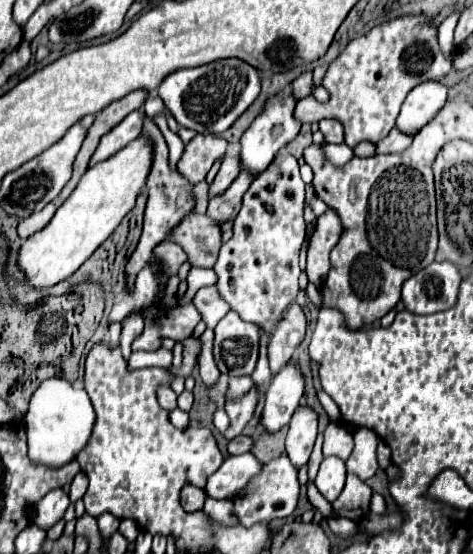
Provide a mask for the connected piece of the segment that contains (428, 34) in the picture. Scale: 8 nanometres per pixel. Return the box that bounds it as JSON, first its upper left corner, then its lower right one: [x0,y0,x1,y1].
[295,17,451,149]

